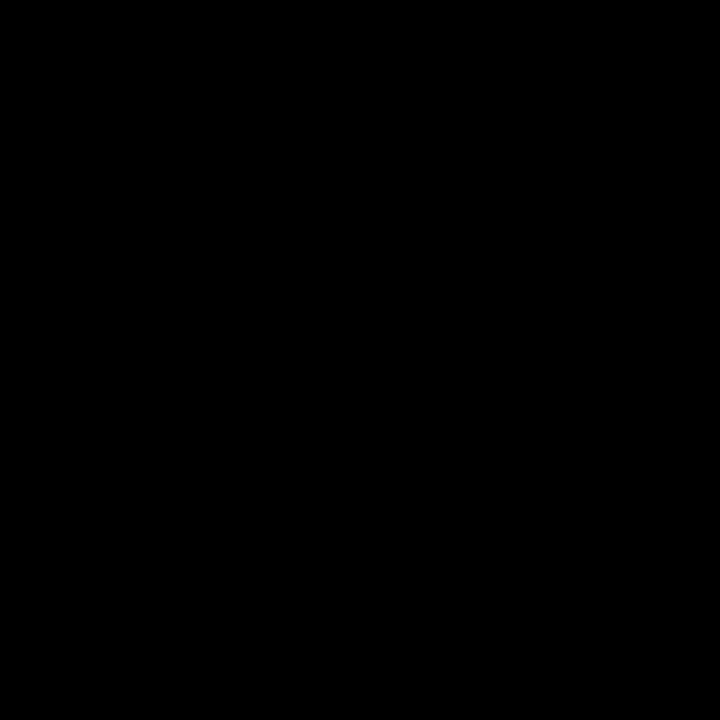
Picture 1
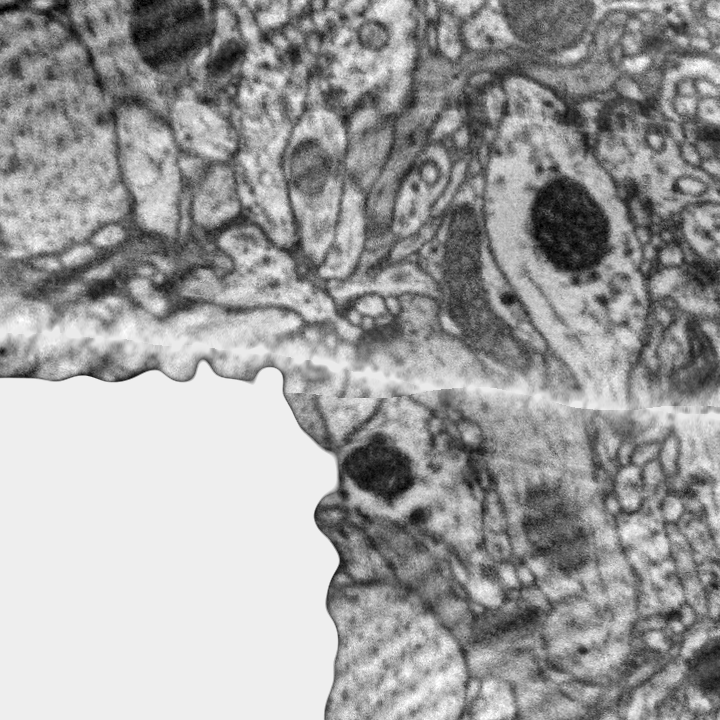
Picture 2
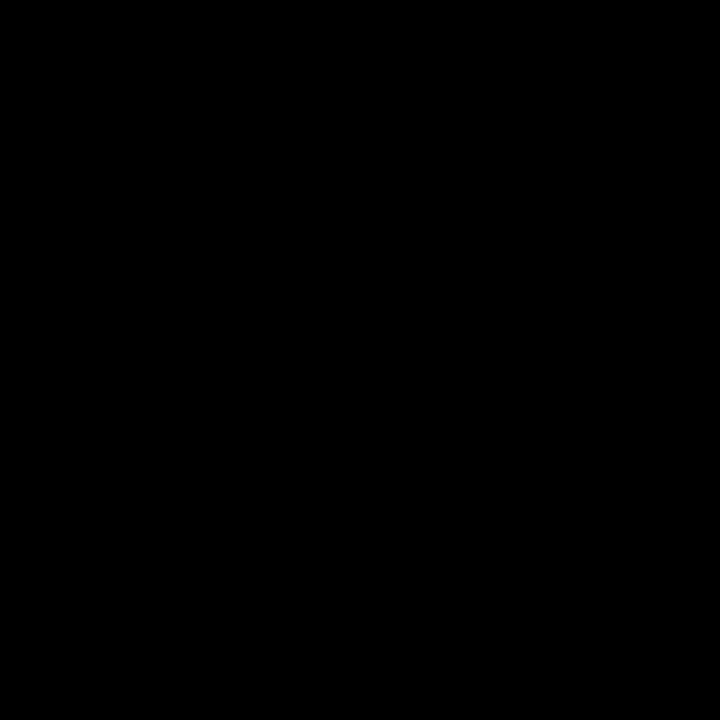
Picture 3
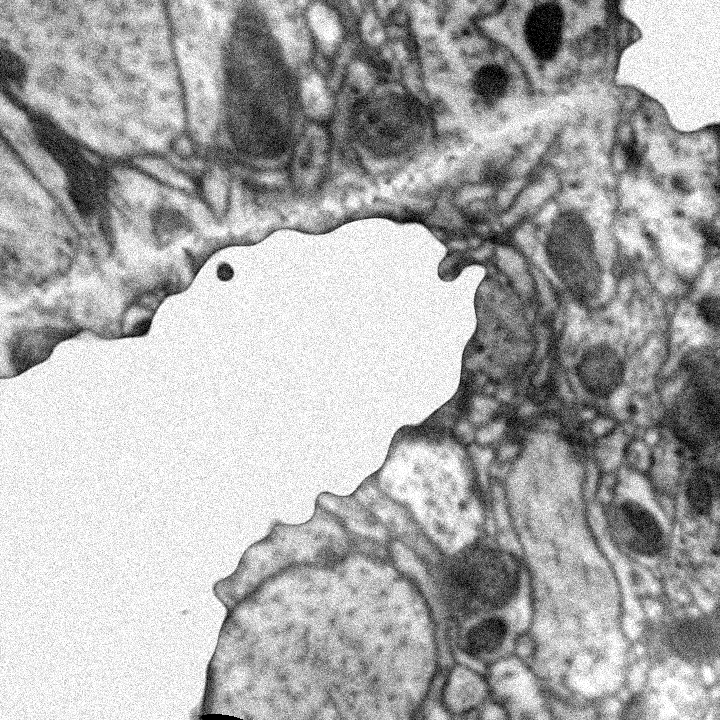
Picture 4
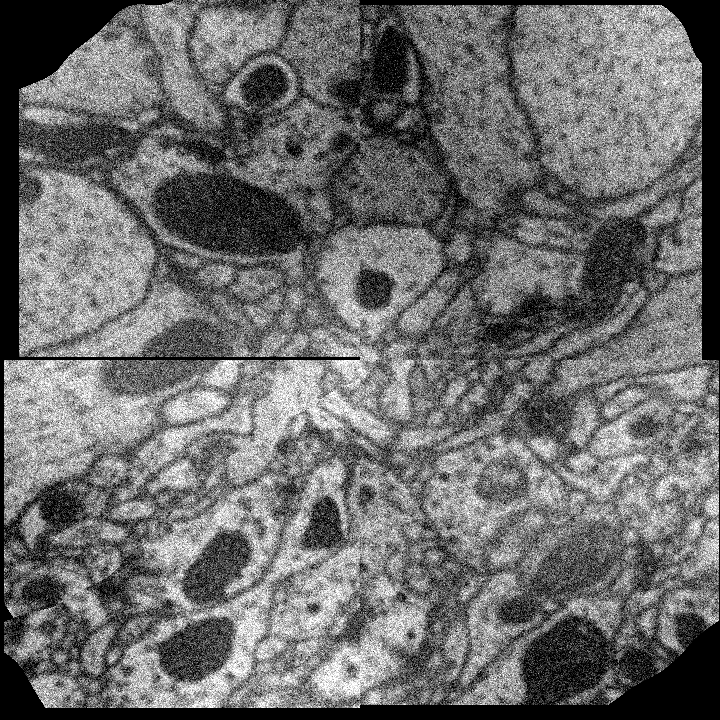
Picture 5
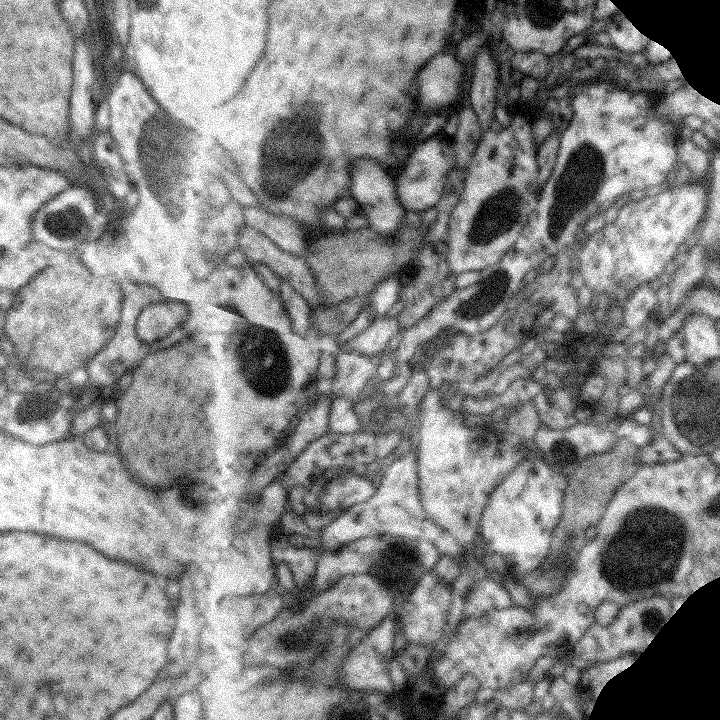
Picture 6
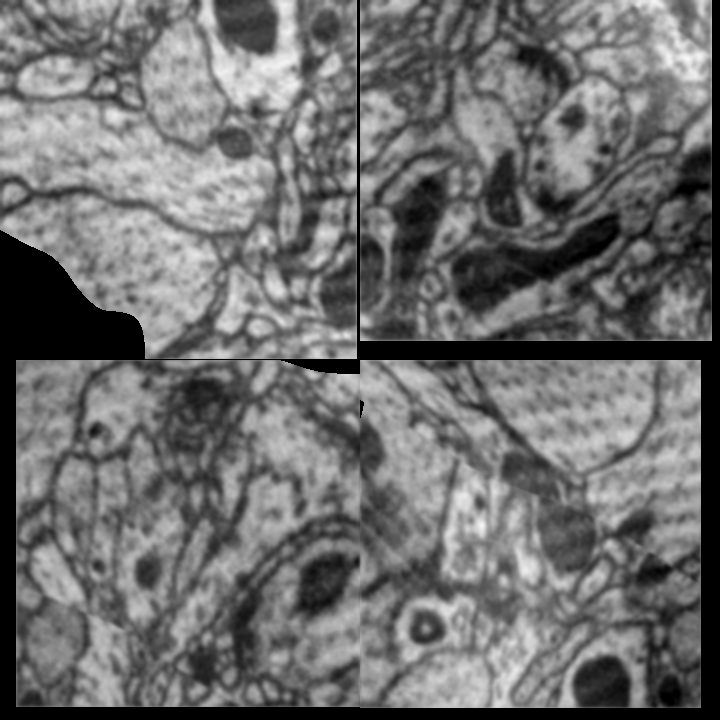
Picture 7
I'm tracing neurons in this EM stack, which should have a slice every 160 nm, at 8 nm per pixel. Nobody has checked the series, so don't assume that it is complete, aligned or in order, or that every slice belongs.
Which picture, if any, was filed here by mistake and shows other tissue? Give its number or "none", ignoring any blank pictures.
none

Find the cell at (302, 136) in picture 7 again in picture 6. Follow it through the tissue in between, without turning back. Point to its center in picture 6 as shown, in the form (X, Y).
(248, 569)

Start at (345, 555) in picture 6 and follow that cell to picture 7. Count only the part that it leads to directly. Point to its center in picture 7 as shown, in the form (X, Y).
(400, 188)

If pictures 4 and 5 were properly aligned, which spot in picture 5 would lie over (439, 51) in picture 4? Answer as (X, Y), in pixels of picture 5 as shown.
(144, 564)

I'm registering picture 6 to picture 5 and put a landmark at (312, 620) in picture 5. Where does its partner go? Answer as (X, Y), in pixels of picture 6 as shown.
(562, 289)

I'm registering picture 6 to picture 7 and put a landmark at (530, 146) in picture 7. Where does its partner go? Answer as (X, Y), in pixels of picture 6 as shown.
(480, 523)

